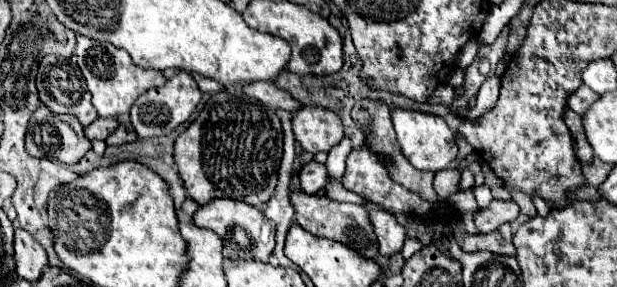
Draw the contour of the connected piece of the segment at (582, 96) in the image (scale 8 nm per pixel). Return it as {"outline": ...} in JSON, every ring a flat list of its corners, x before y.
{"outline":[[582,84,578,90,574,90,574,94,570,94,568,106,570,106,570,110,574,110,576,114,582,116,598,98,600,98,600,96,594,94,594,90,590,90,590,88,586,88,586,86]]}

